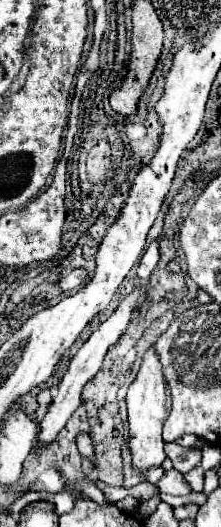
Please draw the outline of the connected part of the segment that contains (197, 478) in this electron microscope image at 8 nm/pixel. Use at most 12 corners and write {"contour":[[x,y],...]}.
{"contour":[[198,466],[184,474],[192,492],[202,490],[204,470]]}

